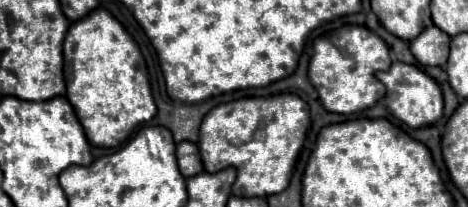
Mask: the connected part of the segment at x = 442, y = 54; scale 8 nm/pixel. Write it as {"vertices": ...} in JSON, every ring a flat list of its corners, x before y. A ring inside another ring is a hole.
{"vertices":[[431,25,419,37,415,37,415,41,411,41,411,53,421,65,445,67,449,57,449,43,451,37,439,27]]}

